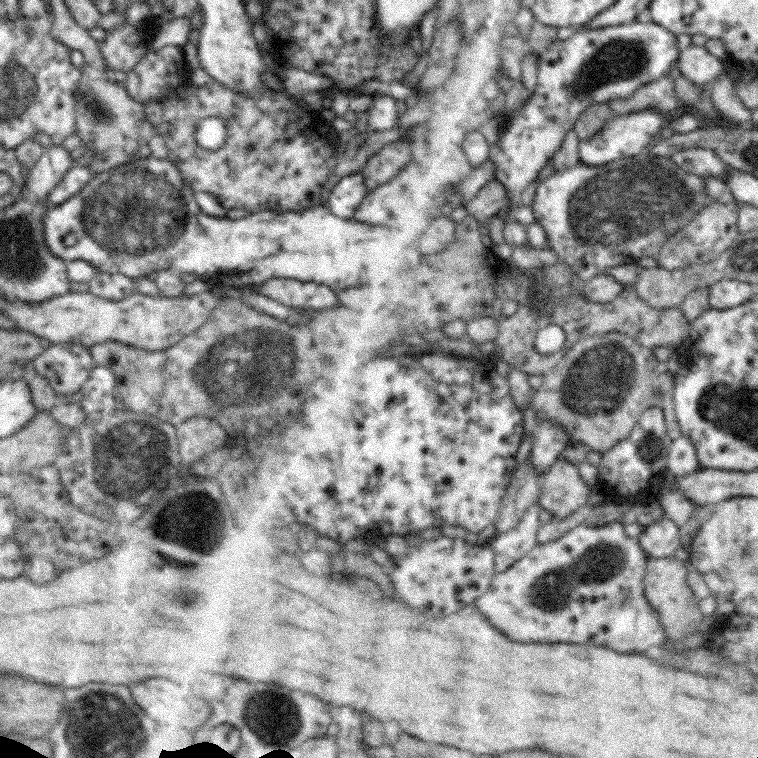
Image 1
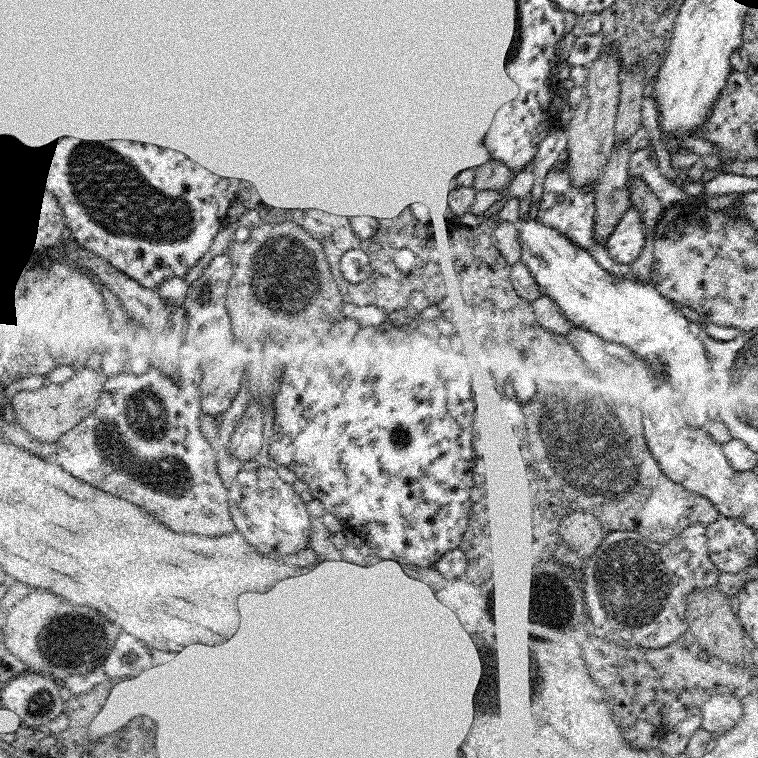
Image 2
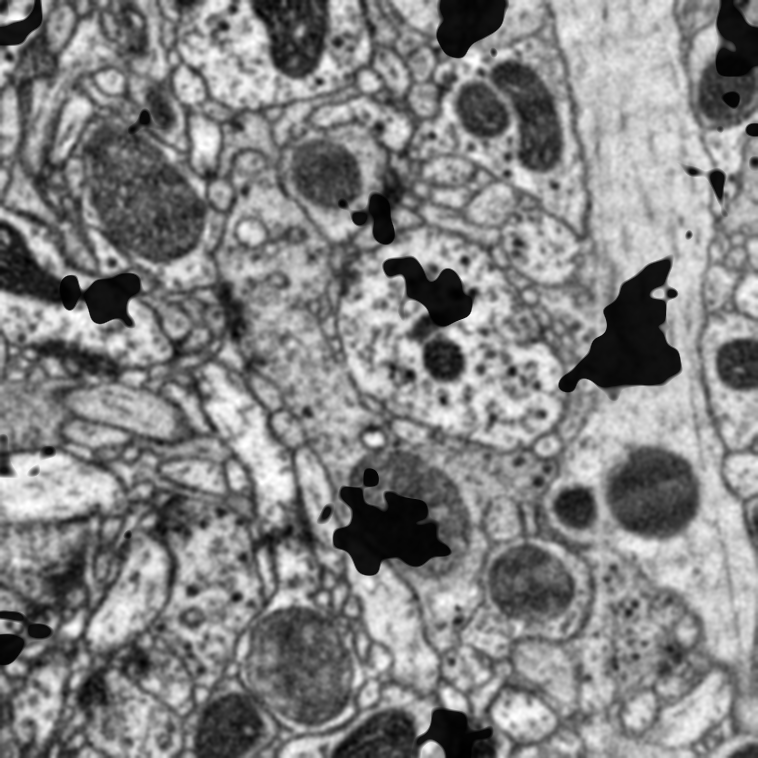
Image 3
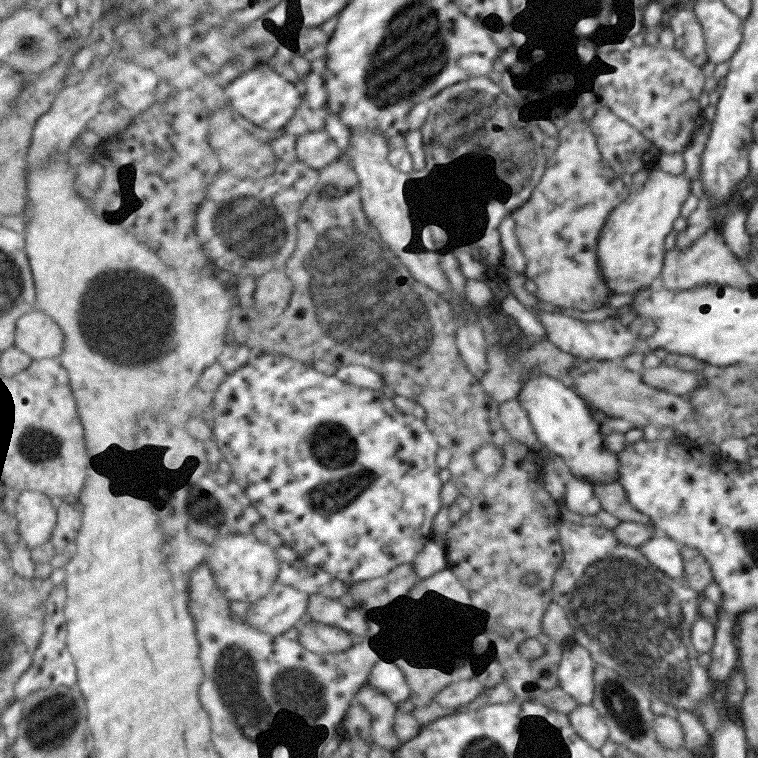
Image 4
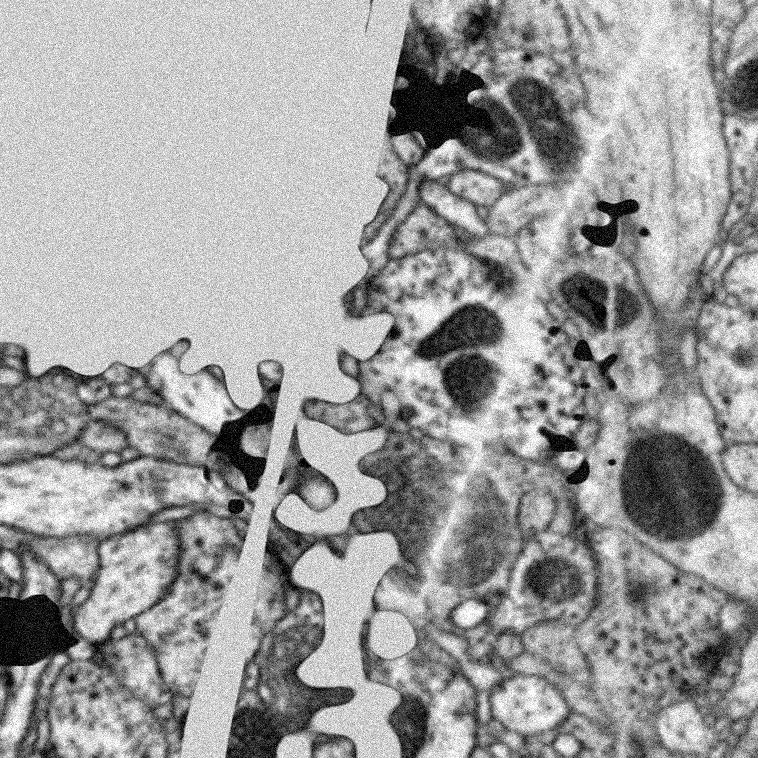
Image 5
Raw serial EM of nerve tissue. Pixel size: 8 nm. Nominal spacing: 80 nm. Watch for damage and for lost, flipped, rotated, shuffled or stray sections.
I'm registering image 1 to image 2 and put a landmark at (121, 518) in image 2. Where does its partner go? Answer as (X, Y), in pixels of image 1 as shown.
(563, 660)

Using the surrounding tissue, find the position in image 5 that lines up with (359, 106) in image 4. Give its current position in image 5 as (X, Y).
(432, 698)

